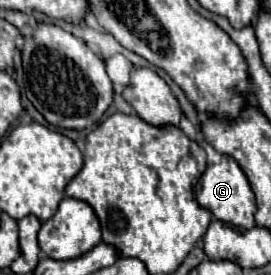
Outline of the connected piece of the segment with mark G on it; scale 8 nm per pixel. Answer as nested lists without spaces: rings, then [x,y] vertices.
[[[223,155],[223,159],[217,165],[207,167],[203,173],[199,187],[197,187],[197,201],[203,209],[211,211],[215,219],[241,229],[253,229],[255,227],[255,195],[249,187],[249,181],[243,173],[243,169],[237,165],[237,161],[229,155]]]

